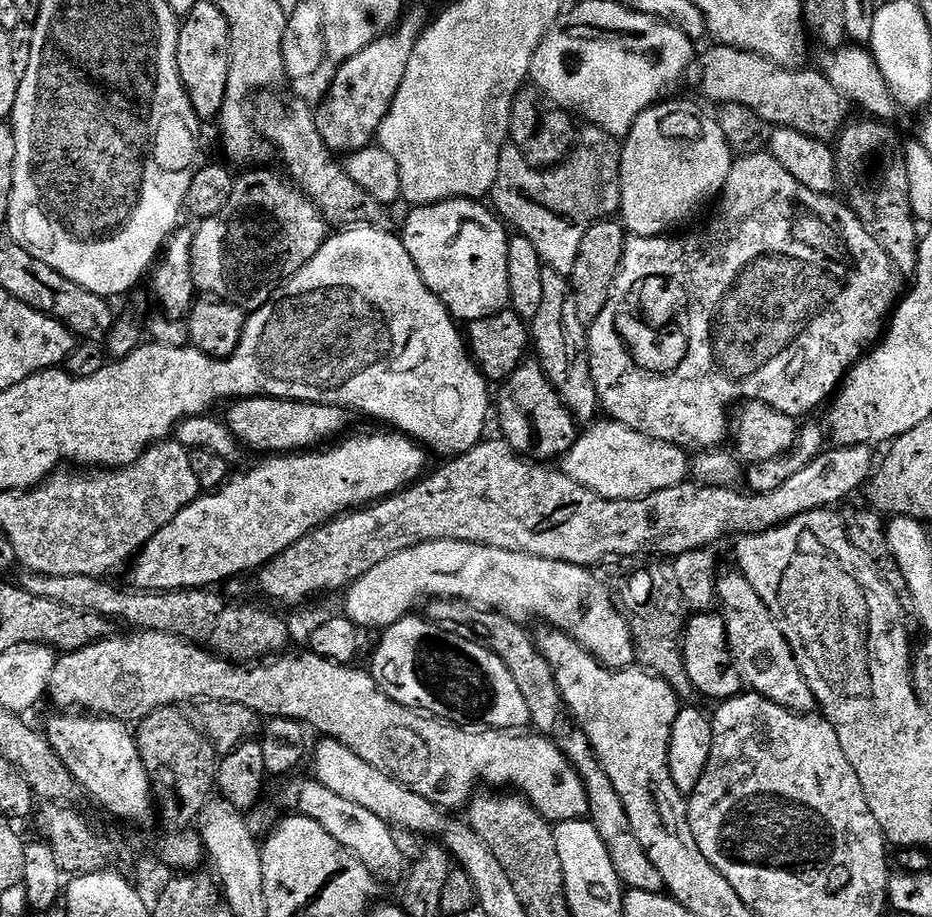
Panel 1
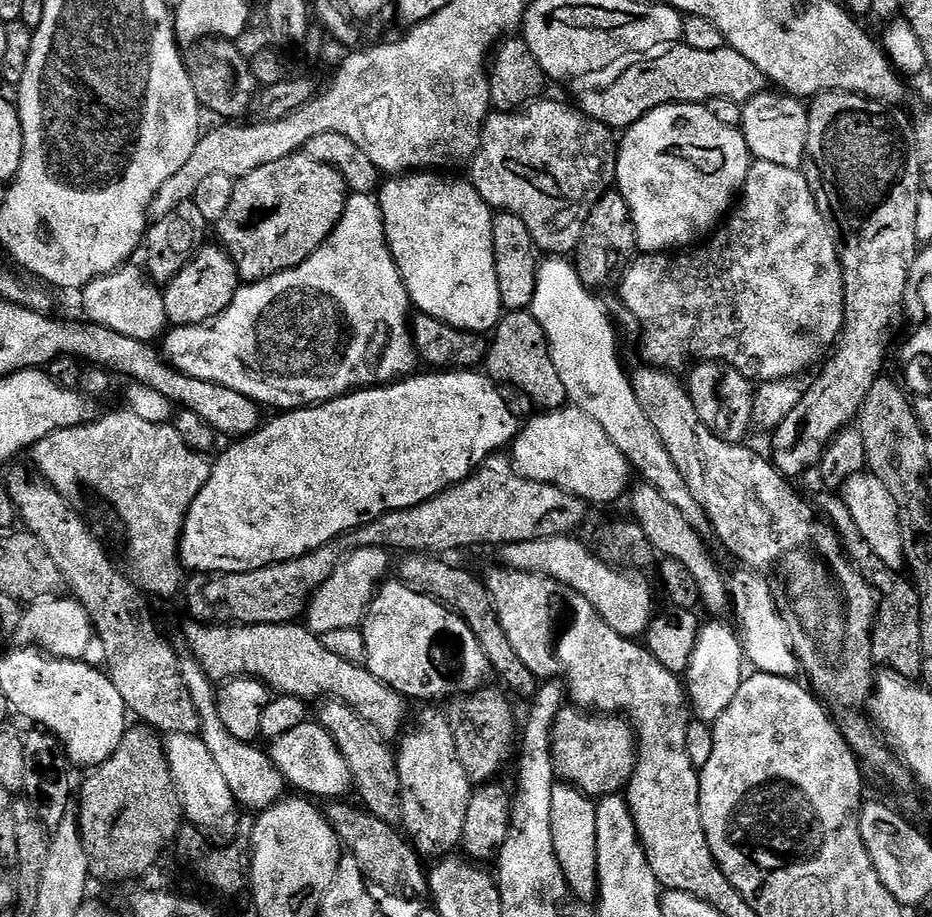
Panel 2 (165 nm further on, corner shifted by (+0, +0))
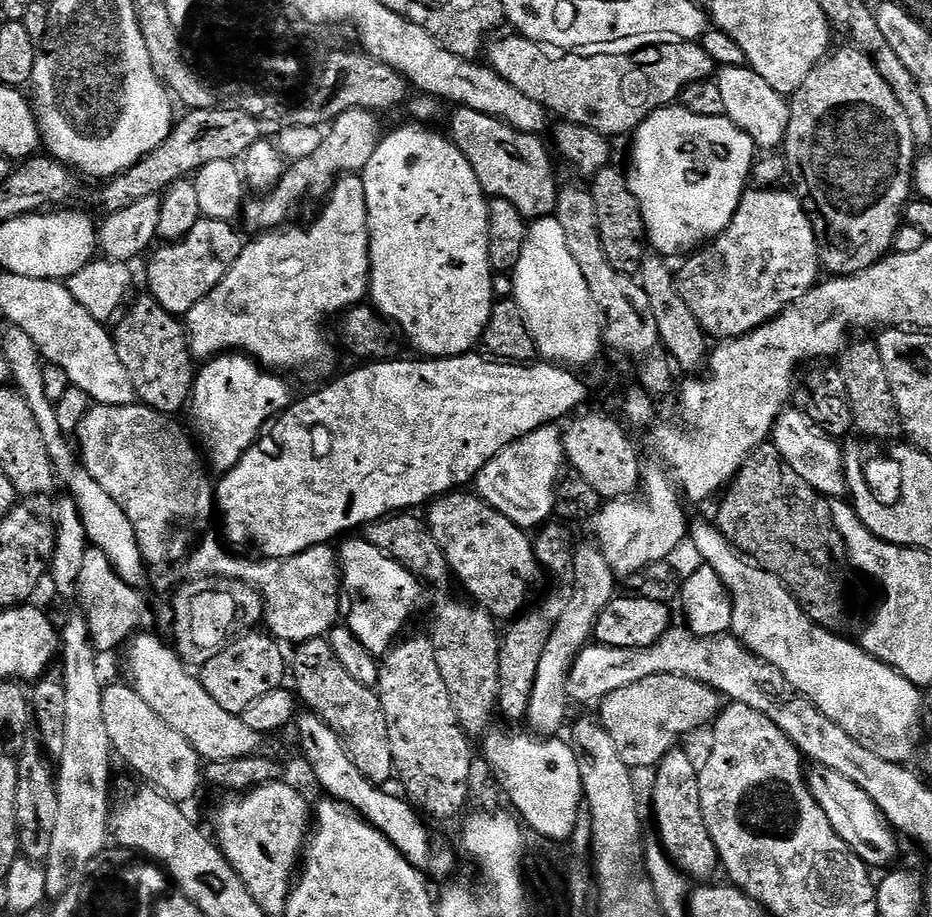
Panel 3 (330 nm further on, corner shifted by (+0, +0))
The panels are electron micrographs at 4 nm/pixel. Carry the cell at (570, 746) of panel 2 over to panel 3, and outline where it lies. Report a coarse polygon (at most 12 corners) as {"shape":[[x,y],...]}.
{"shape":[[654,674],[614,690],[598,719],[622,762],[655,769],[722,697]]}

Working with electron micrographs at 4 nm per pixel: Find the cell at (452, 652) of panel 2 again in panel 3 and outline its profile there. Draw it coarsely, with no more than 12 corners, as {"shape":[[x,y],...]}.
{"shape":[[363,538],[338,548],[346,626],[387,656],[421,581]]}

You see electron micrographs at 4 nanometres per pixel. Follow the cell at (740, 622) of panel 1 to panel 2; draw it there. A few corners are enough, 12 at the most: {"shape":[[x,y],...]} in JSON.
{"shape":[[649,484],[631,489],[631,519],[661,557],[682,562],[703,608],[723,617],[730,584],[697,529]]}

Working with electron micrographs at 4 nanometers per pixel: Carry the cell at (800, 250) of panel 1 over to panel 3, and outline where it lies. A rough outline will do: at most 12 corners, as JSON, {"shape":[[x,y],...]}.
{"shape":[[749,187],[675,273],[709,337],[761,328],[821,279],[795,191]]}

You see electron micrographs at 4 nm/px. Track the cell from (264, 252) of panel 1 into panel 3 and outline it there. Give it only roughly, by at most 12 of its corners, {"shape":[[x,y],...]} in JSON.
{"shape":[[370,108],[346,110],[310,158],[272,191],[249,199],[243,219],[275,230],[292,204],[363,173],[382,139]]}

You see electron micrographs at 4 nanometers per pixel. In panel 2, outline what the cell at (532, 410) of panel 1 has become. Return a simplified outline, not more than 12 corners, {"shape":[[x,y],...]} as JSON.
{"shape":[[505,311],[486,372],[540,410],[569,403],[531,311]]}

